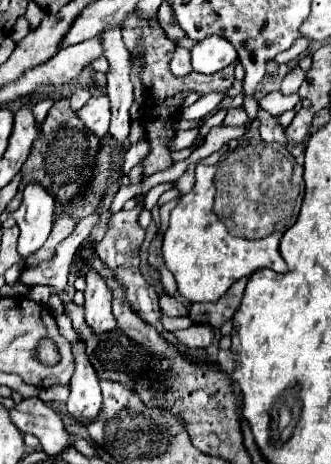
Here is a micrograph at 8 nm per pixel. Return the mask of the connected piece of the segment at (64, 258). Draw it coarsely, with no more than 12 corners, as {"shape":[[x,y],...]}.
{"shape":[[99,214],[83,218],[51,260],[25,268],[17,282],[63,292],[79,246]]}

